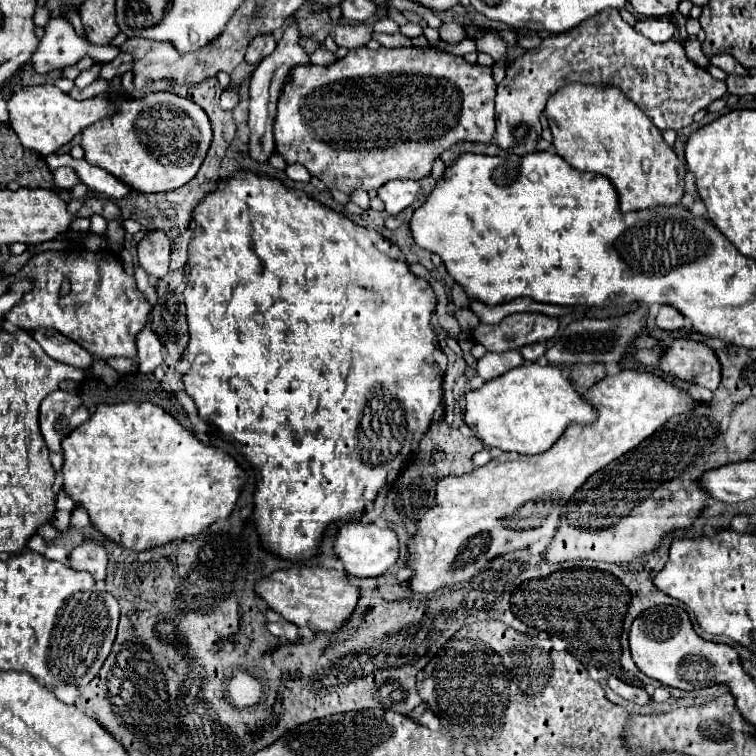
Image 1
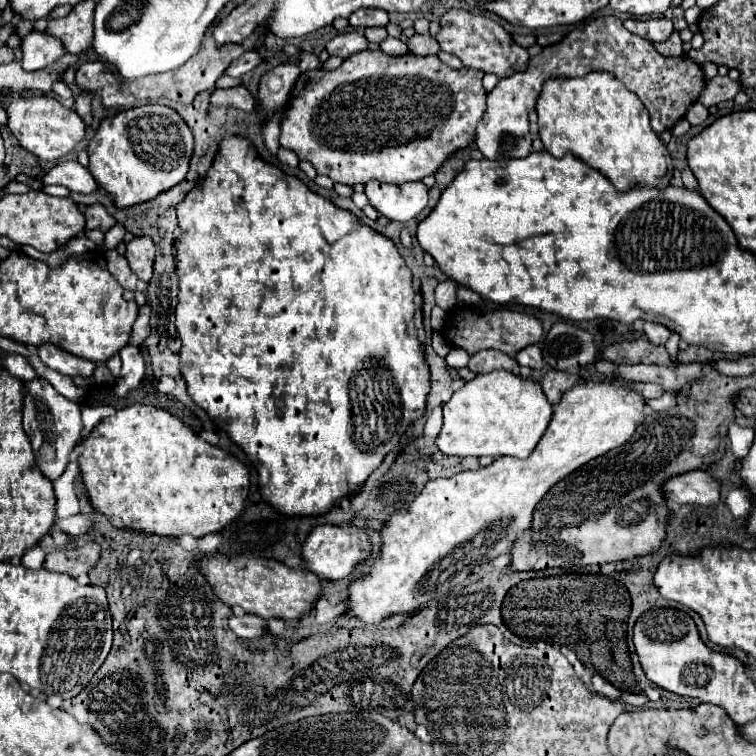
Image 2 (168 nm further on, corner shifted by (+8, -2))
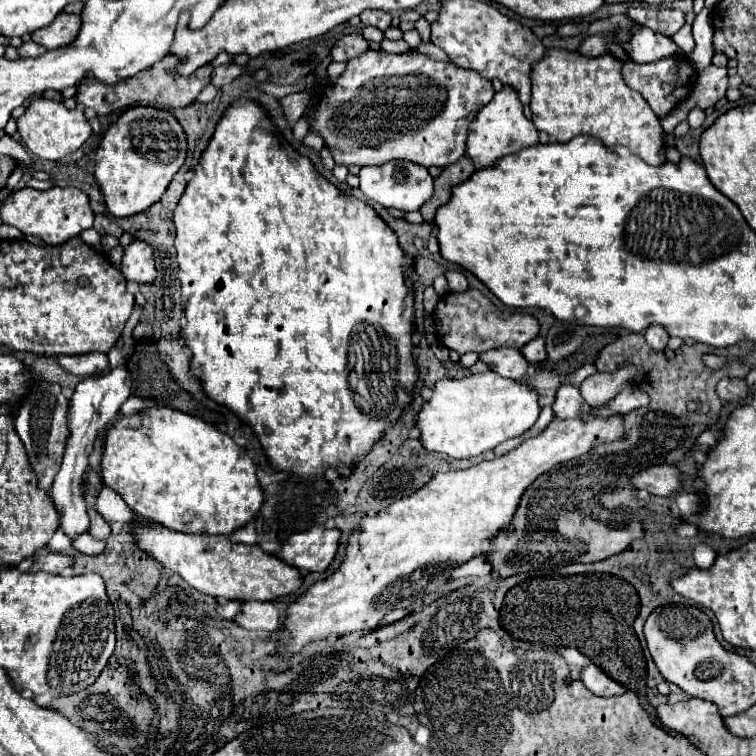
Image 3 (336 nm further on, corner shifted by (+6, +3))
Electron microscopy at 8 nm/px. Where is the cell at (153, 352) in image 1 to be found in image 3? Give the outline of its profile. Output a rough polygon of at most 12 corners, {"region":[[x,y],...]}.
{"region":[[125,366],[81,380],[51,498],[69,538],[89,528],[83,476],[131,396]]}

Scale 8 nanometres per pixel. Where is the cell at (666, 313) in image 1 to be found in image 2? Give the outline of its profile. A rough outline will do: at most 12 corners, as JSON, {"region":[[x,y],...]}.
{"region":[[645,323],[645,337],[665,345],[671,331],[659,323]]}

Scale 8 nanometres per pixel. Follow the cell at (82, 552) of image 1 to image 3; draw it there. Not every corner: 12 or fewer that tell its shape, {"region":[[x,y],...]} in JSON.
{"region":[[39,554],[31,572],[61,574],[73,566],[73,556]]}

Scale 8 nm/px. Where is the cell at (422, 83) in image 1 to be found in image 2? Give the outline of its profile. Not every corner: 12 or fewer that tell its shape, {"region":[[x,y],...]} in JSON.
{"region":[[483,71],[301,73],[281,145],[335,183],[421,181],[475,141]]}

